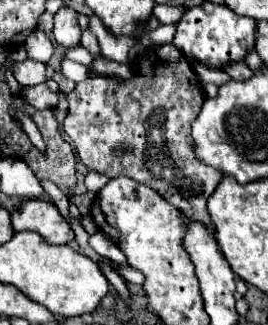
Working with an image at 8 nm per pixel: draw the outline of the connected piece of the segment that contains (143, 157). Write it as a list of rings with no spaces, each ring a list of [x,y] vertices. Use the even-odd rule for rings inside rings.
[[[158,45],[158,49],[150,47],[142,57],[136,59],[132,69],[134,69],[134,77],[126,81],[88,75],[88,79],[76,83],[74,91],[66,95],[70,107],[62,129],[70,137],[70,143],[74,145],[78,157],[88,169],[94,169],[110,179],[126,175],[138,183],[156,189],[168,203],[178,207],[184,213],[184,217],[206,223],[208,229],[214,233],[216,229],[206,211],[206,201],[218,187],[224,173],[196,159],[196,153],[192,151],[194,143],[190,131],[192,121],[198,117],[204,105],[202,83],[194,73],[192,65],[188,63],[188,59],[184,57],[184,53],[178,51],[174,45]]]

